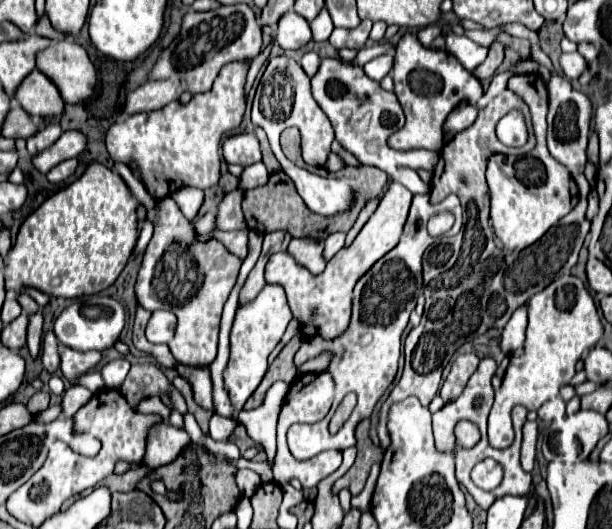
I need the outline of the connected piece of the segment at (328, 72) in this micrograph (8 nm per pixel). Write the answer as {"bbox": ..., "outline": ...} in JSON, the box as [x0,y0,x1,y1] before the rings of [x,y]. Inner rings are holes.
{"bbox":[311,58,439,174],"outline":[[[321,58],[319,70],[311,78],[311,90],[313,90],[313,98],[331,120],[335,138],[341,142],[343,148],[353,152],[361,160],[361,164],[377,166],[387,174],[391,174],[393,168],[397,166],[409,166],[413,170],[423,168],[429,172],[435,168],[439,158],[437,152],[427,152],[427,150],[397,152],[387,146],[387,138],[391,136],[391,132],[397,132],[399,128],[403,128],[405,116],[397,96],[393,92],[383,90],[379,82],[371,80],[363,72],[361,66],[355,66],[339,58]]]}

